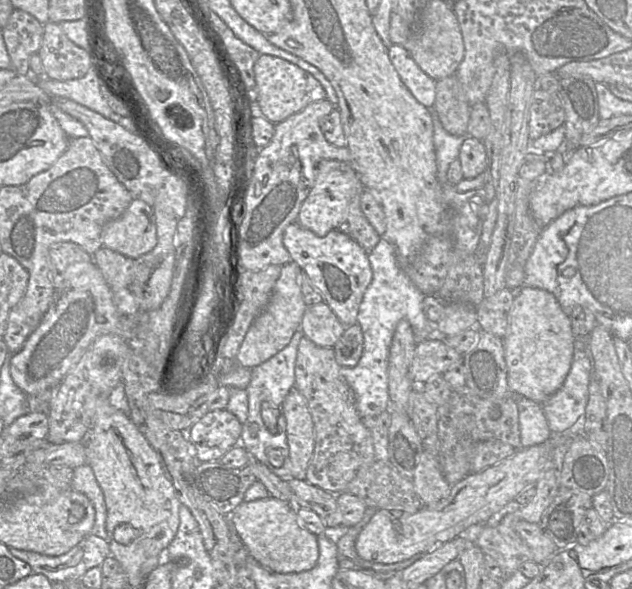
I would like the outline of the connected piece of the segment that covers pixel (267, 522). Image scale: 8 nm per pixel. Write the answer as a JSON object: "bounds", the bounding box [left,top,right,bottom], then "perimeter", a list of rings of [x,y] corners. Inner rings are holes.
{"bounds":[230,496,319,573],"perimeter":[[[272,496],[243,502],[230,513],[230,521],[234,524],[238,535],[250,555],[267,570],[276,573],[299,573],[314,568],[319,558],[318,536],[310,532],[300,517],[294,504]]]}

